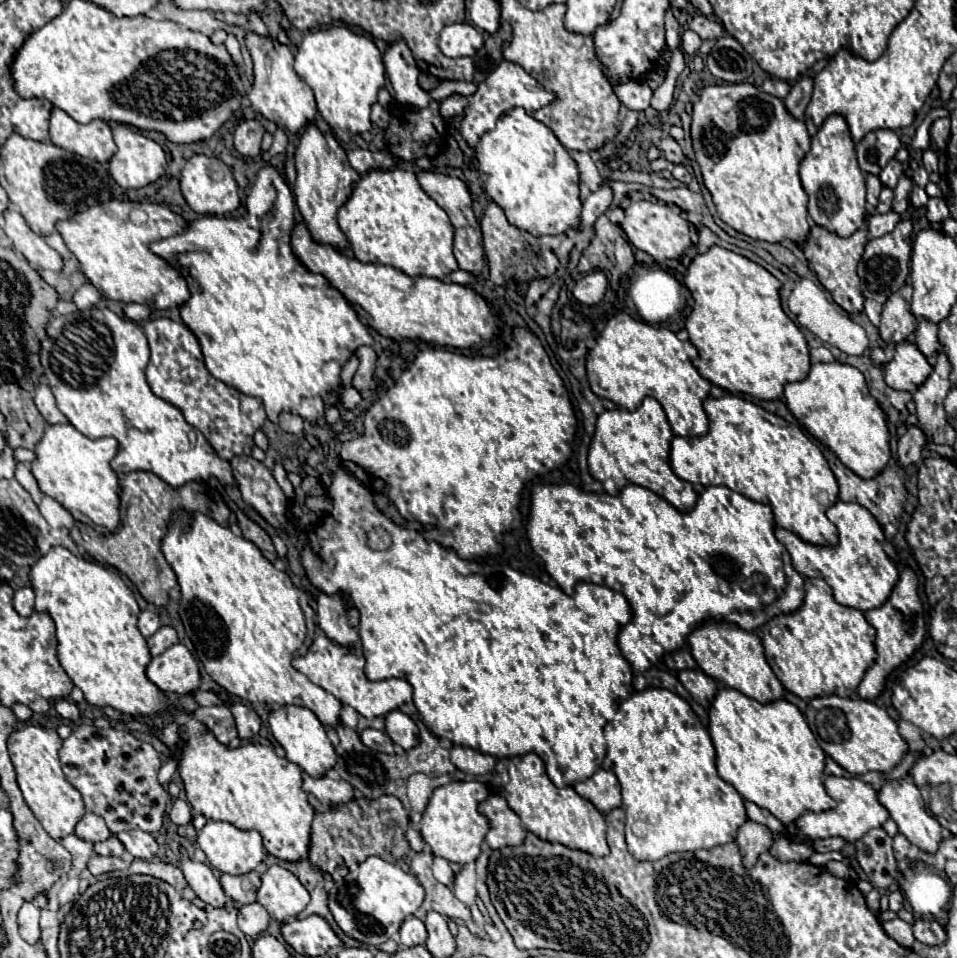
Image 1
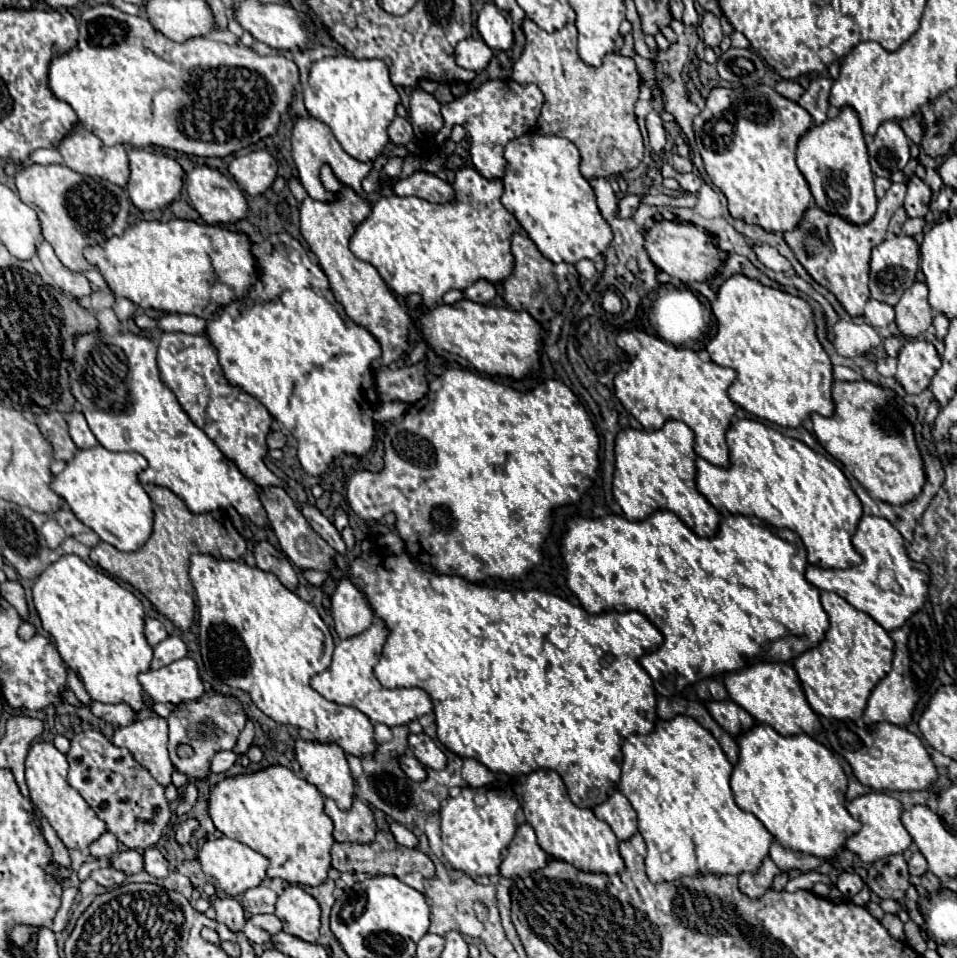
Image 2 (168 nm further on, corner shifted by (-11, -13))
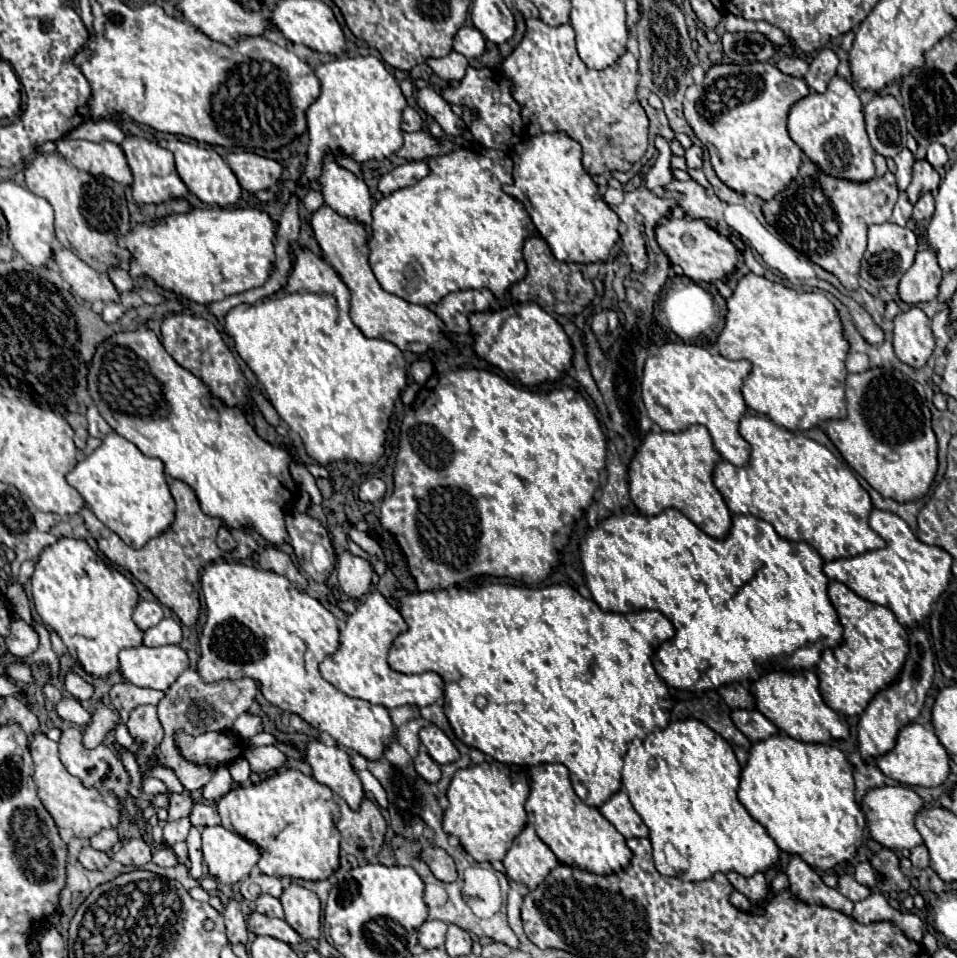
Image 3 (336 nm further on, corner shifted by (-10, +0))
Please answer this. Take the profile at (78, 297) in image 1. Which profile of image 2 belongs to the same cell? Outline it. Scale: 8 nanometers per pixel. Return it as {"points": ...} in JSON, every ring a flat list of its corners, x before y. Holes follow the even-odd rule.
{"points":[[121,297,121,299,117,299,115,301,115,313,117,313,117,317,121,319,121,321,125,321,125,319,129,319,135,311,137,311,137,305,131,301,131,299,125,299,125,297]]}

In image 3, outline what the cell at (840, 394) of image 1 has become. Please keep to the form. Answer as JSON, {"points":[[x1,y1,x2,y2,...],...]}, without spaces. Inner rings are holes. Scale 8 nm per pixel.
{"points":[[870,368,860,374,848,374,846,378,846,406,848,414,842,420,826,420,826,434,832,444,840,450,852,470,856,470,876,492,884,498,908,502,928,492,934,480,936,460,936,436,930,426,930,410,926,404,924,388,918,382,906,380,904,374,894,374,884,368]]}

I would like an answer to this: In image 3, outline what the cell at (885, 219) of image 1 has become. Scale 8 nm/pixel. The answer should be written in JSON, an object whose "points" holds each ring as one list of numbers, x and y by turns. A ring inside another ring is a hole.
{"points":[[924,194,916,204,912,212,912,220,928,220,934,214,934,198,932,194]]}

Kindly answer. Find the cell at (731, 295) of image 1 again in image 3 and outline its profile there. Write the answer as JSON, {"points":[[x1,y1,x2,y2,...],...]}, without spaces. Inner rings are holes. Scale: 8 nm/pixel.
{"points":[[748,272,738,280,732,296,726,298,726,308,726,324,716,340,716,346,724,358,746,358,752,362,752,370,742,384,742,394,748,408,766,414,772,422,786,430,808,430,824,420,844,418,844,382,848,374,844,368,844,358,848,352,848,342,842,336,842,324,836,308,824,294,796,292,782,284,770,282,764,276]]}

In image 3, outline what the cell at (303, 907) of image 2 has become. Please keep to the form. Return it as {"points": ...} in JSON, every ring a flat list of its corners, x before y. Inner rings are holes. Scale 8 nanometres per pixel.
{"points":[[292,882,284,888,280,902,286,912,286,922,320,922,320,900,312,890]]}

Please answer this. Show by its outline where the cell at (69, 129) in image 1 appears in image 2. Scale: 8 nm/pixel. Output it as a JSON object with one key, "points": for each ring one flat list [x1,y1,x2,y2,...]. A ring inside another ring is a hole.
{"points":[[75,125,61,141,59,151,69,169,81,175,107,179,125,189,129,179,129,161,123,145,107,147,83,125]]}

